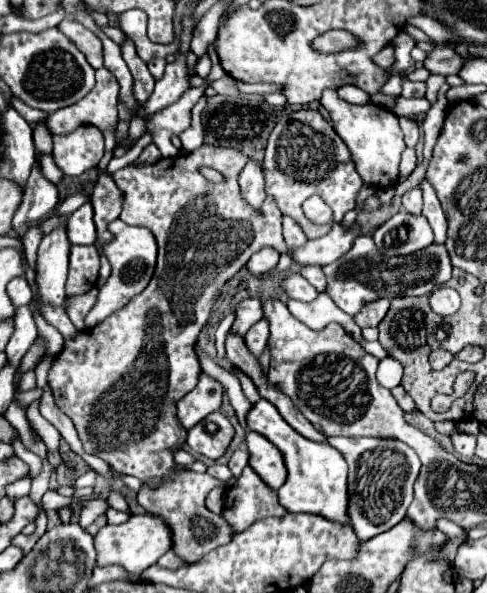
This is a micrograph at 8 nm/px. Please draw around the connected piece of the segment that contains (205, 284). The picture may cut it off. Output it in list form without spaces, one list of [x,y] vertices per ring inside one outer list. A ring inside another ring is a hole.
[[[202,144],[198,150],[188,154],[160,158],[154,164],[128,164],[116,170],[112,178],[124,194],[120,212],[122,220],[126,224],[152,230],[158,242],[158,264],[154,278],[144,292],[130,300],[130,304],[110,314],[98,326],[86,328],[84,332],[76,332],[74,324],[68,320],[64,306],[44,304],[40,308],[42,318],[64,336],[64,348],[54,360],[48,374],[56,406],[74,422],[84,450],[100,456],[118,474],[130,474],[140,480],[148,480],[154,476],[166,478],[164,484],[156,490],[144,486],[138,494],[138,502],[146,512],[166,520],[174,536],[174,550],[178,552],[178,556],[182,556],[182,560],[190,564],[202,560],[202,556],[206,556],[210,550],[232,542],[234,530],[222,514],[214,514],[204,506],[208,492],[214,486],[222,486],[222,482],[208,474],[176,474],[174,470],[172,450],[182,448],[184,444],[184,428],[176,418],[176,402],[186,396],[202,376],[202,366],[198,362],[194,346],[210,318],[210,310],[216,304],[224,284],[230,282],[232,276],[260,248],[274,248],[280,254],[286,252],[286,244],[282,238],[282,212],[278,210],[276,200],[272,196],[266,196],[262,208],[254,210],[240,196],[238,176],[246,162],[248,156],[236,148]],[[200,166],[212,166],[224,176],[224,182],[214,184],[206,180],[200,174]]]

